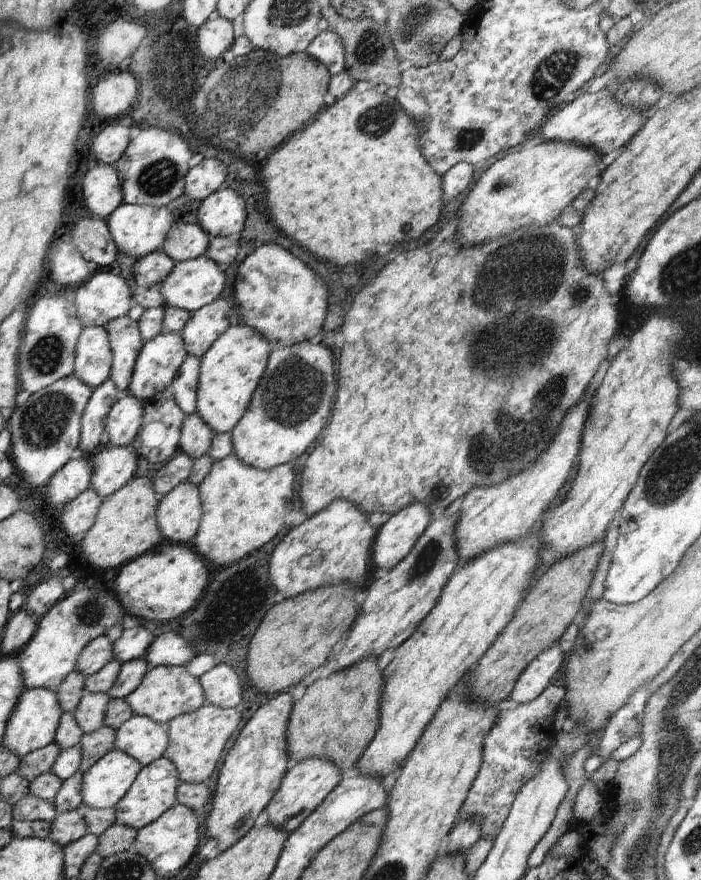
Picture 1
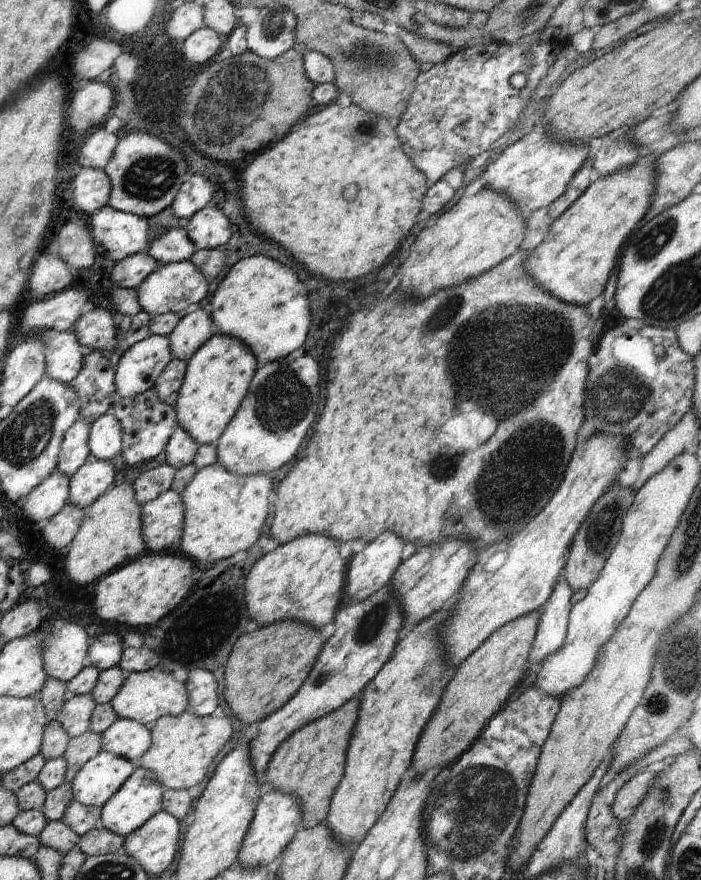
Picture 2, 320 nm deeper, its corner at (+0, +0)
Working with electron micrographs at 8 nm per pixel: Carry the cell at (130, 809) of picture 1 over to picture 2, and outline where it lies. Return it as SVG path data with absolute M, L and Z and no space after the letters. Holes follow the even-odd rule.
M137 768L101 808L100 820L103 828L125 838L160 811L165 788L156 778L148 769Z

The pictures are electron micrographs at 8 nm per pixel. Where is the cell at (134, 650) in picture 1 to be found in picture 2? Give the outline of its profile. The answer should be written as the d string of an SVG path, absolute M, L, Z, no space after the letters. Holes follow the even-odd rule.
M101 634L91 639L86 660L92 667L105 671L119 666L122 653L122 639L115 634Z

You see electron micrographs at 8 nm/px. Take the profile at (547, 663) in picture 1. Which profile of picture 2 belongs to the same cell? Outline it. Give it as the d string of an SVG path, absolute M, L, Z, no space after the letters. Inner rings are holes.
M561 575L554 585L550 598L543 606L537 633L529 652L530 665L535 669L542 659L550 656L553 652L558 652L561 644L564 644L569 614L573 605L573 601L570 599L572 594L573 590Z

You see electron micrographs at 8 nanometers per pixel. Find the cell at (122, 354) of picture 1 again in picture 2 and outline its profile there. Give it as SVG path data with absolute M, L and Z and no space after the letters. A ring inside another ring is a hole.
M93 308L91 311L83 314L74 324L71 329L76 335L78 342L82 344L86 351L109 351L115 348L117 343L118 327L114 324L112 312L104 308Z

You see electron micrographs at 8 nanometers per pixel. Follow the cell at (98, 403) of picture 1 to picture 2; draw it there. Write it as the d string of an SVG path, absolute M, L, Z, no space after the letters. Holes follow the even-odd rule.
M78 419L66 432L58 453L56 471L70 478L84 463L92 458L88 446L91 424Z

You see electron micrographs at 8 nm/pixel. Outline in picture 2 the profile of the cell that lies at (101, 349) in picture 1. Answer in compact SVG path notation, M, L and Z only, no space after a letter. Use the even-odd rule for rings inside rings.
M70 331L59 332L54 338L44 341L45 375L68 384L78 376L86 351Z

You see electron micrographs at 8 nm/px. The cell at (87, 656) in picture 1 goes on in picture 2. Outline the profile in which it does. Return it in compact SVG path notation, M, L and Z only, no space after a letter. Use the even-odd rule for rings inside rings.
M79 624L54 627L41 654L47 676L67 683L84 667L90 667L90 662L86 660L90 641L88 630L80 628Z

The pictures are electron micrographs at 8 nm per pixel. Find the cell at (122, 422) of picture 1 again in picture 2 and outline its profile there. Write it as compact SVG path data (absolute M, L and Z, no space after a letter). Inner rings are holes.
M102 415L91 424L88 446L92 458L111 461L122 450L123 432L117 418Z

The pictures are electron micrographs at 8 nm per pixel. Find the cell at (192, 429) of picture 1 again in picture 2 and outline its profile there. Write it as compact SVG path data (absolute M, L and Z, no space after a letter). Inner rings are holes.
M176 426L166 443L165 452L162 456L163 462L173 466L176 470L193 464L200 445L189 434L186 434L182 427Z

